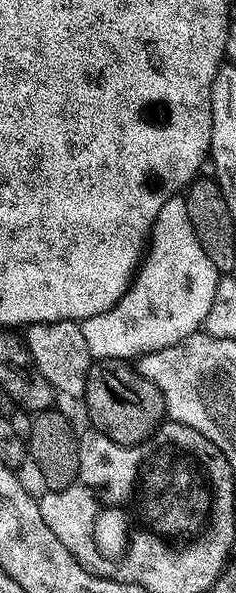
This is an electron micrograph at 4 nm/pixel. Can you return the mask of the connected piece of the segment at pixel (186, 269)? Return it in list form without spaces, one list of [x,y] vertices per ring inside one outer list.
[[[186,196],[170,197],[157,215],[151,229],[149,248],[140,264],[139,272],[127,288],[126,295],[109,311],[101,311],[101,315],[93,315],[81,323],[81,335],[85,335],[85,343],[89,346],[92,358],[101,361],[125,361],[136,355],[173,347],[189,335],[200,332],[205,315],[209,315],[209,307],[213,307],[213,295],[217,292],[220,276],[219,269],[213,267],[209,255],[205,255],[201,248],[201,239],[197,239],[193,223],[189,223]]]

